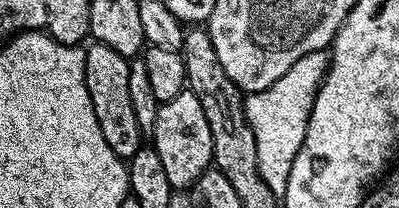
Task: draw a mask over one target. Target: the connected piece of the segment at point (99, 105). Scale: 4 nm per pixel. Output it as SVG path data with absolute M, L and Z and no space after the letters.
M96 41L90 42L84 48L84 53L85 84L87 93L91 93L91 105L95 109L99 129L103 132L107 145L111 145L120 159L127 161L143 145L143 132L139 121L135 121L135 109L131 106L131 93L127 89L130 60L115 53L115 49Z

